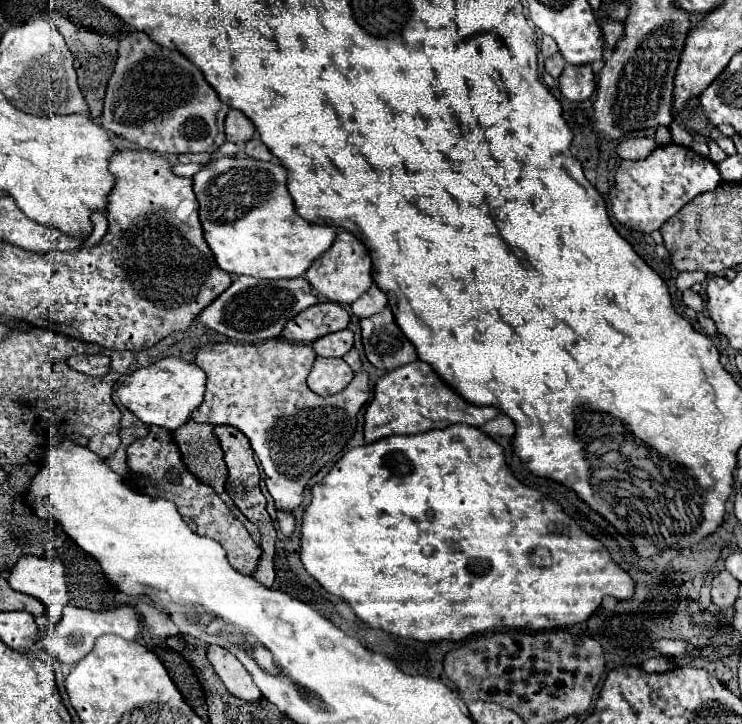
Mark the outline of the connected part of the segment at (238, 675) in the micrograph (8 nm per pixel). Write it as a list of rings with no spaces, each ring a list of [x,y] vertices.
[[[213,644],[207,650],[207,658],[233,696],[237,696],[241,700],[259,700],[263,696],[261,690],[253,684],[251,674],[229,650]]]

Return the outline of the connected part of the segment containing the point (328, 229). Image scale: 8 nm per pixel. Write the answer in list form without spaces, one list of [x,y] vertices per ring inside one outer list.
[[[213,158],[193,178],[193,192],[199,202],[199,218],[205,230],[205,240],[215,254],[217,266],[233,276],[255,276],[255,278],[297,278],[323,252],[331,248],[337,238],[333,226],[309,224],[295,212],[293,198],[287,190],[287,170],[281,164],[263,162],[255,158]]]

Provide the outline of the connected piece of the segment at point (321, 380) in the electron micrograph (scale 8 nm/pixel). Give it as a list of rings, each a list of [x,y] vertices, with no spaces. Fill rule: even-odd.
[[[317,358],[309,372],[307,384],[319,396],[331,396],[341,392],[353,376],[353,370],[343,358]]]

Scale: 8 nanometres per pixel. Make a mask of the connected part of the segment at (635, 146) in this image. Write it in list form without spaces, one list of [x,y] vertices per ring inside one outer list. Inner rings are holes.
[[[631,138],[617,146],[617,152],[625,160],[643,160],[657,148],[657,142],[651,138]]]

